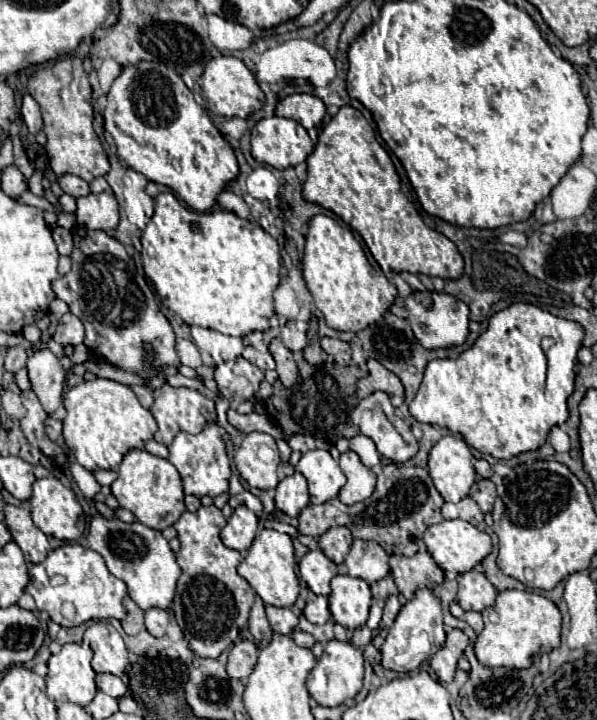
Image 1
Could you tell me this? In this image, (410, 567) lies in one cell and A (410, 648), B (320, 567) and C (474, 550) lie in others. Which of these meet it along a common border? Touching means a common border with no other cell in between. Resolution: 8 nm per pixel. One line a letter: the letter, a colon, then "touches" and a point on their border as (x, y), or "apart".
A: touches (417, 589)
B: apart
C: touches (433, 559)

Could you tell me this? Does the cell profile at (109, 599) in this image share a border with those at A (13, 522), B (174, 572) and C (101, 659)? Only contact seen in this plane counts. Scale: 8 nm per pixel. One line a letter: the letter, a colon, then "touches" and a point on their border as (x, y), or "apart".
A: touches (41, 561)
B: touches (107, 567)
C: touches (99, 620)

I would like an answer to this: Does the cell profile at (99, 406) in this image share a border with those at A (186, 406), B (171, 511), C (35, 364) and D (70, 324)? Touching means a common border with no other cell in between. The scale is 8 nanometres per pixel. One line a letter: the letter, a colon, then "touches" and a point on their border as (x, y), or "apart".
A: touches (155, 420)
B: touches (126, 453)
C: touches (63, 397)
D: apart

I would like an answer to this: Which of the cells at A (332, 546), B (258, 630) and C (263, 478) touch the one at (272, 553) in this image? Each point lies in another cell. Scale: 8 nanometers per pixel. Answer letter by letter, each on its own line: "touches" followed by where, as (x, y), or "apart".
A: apart
B: touches (261, 598)
C: apart

